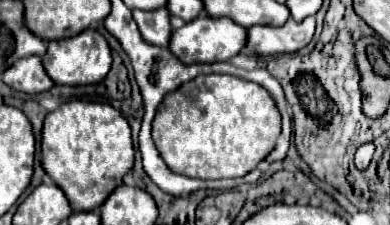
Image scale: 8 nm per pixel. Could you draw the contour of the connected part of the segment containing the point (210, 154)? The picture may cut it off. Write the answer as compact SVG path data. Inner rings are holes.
M209 74L185 82L173 94L167 94L153 120L153 140L167 166L183 176L199 180L239 178L257 168L269 156L281 134L281 112L275 98L259 84L237 76Z

